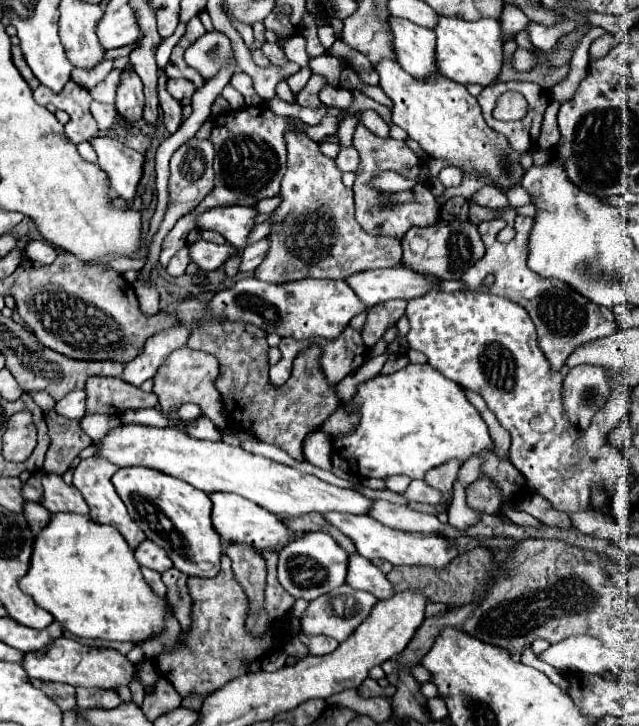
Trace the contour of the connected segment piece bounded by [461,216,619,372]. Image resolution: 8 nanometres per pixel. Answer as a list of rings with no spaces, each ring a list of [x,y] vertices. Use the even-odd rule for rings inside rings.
[[[517,216],[515,218],[517,234],[511,242],[505,242],[505,244],[497,240],[497,232],[505,226],[503,220],[481,222],[479,234],[487,246],[487,252],[475,266],[471,266],[467,270],[467,274],[463,274],[461,282],[463,282],[465,290],[497,294],[497,296],[503,296],[503,298],[513,300],[519,306],[523,306],[529,312],[529,316],[537,328],[537,342],[539,342],[541,352],[549,360],[551,370],[557,372],[557,370],[561,370],[565,358],[571,354],[573,348],[589,342],[589,340],[597,340],[597,338],[617,332],[619,324],[609,308],[601,308],[599,304],[593,304],[589,298],[585,298],[571,286],[567,286],[567,282],[555,280],[555,278],[543,278],[527,266],[527,246],[529,246],[529,232],[531,232],[533,222],[535,220],[529,216]],[[487,274],[495,276],[495,282],[491,286],[483,286],[483,280]],[[561,316],[563,316],[563,330],[561,330]]]

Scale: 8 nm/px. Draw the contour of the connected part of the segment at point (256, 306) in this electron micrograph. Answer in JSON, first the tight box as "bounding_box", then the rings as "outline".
{"bounding_box":[193,278,367,340],"outline":[[[241,278],[235,286],[227,290],[219,290],[207,302],[205,316],[195,320],[193,324],[207,324],[207,322],[247,322],[259,326],[267,334],[291,336],[295,340],[323,336],[323,338],[337,338],[347,322],[367,310],[365,304],[359,302],[355,292],[347,286],[345,280],[315,280],[305,278],[299,282],[285,282],[285,284],[267,284],[257,278]]]}

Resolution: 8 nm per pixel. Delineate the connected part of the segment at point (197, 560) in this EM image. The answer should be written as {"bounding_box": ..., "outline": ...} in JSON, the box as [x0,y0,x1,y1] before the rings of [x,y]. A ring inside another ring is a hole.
{"bounding_box":[111,468,221,578],"outline":[[[119,468],[111,482],[133,522],[149,540],[167,550],[177,570],[201,578],[211,578],[219,572],[221,538],[211,526],[211,500],[203,490],[151,468]]]}

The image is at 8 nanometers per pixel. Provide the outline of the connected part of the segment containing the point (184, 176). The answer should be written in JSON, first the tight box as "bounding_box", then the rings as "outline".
{"bounding_box":[147,138,213,268],"outline":[[[191,138],[187,140],[183,146],[179,146],[179,150],[175,150],[175,154],[171,156],[171,178],[169,178],[169,208],[167,214],[159,226],[159,232],[155,234],[155,240],[151,244],[149,250],[149,258],[147,258],[147,266],[153,268],[159,260],[159,250],[161,250],[161,242],[167,236],[167,232],[175,226],[175,222],[187,214],[191,208],[195,208],[211,190],[213,190],[213,146],[211,140],[201,140],[201,138]]]}

